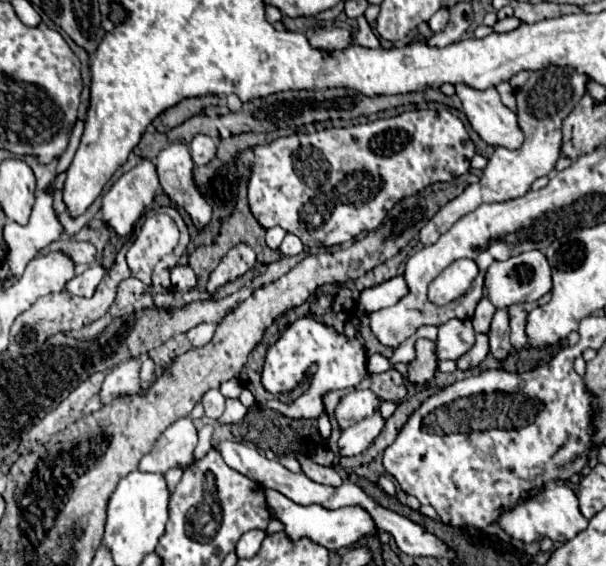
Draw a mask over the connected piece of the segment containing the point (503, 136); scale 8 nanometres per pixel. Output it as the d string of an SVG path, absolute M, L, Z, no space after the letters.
M456 85L456 95L464 105L464 113L474 131L492 147L520 149L524 133L518 127L518 117L502 101L498 91L474 91L472 87Z

